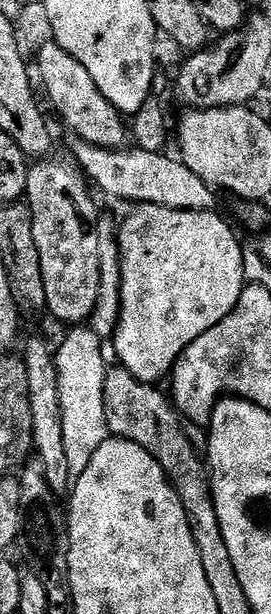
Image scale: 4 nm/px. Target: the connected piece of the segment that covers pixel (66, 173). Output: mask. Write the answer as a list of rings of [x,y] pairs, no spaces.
[[[54,156],[29,166],[25,196],[32,211],[36,251],[40,251],[46,309],[66,327],[78,327],[89,322],[100,291],[100,239],[96,232],[100,209],[94,206],[95,194],[78,162],[69,156]]]

